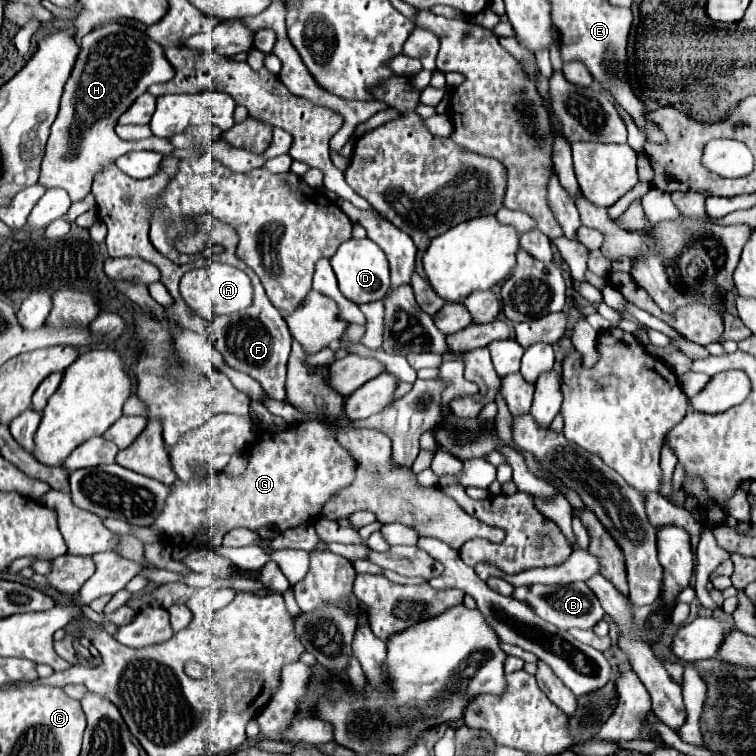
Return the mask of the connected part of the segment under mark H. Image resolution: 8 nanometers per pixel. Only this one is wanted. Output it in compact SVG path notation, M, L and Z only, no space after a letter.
M108 23L84 35L80 39L76 65L64 85L58 117L52 123L38 183L46 189L66 189L72 201L82 201L90 193L94 177L118 157L130 151L158 151L170 155L176 147L168 139L148 137L142 141L124 141L116 135L114 127L118 117L138 95L146 93L150 85L166 83L172 77L174 69L166 61L162 47L128 23Z

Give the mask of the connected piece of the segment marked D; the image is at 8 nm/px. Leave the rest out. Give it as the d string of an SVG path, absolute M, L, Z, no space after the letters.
M350 239L338 247L336 255L330 261L332 261L332 269L338 277L340 291L350 301L362 305L362 303L370 303L370 301L378 301L378 299L386 297L386 293L390 289L390 265L386 261L386 255L374 241Z

